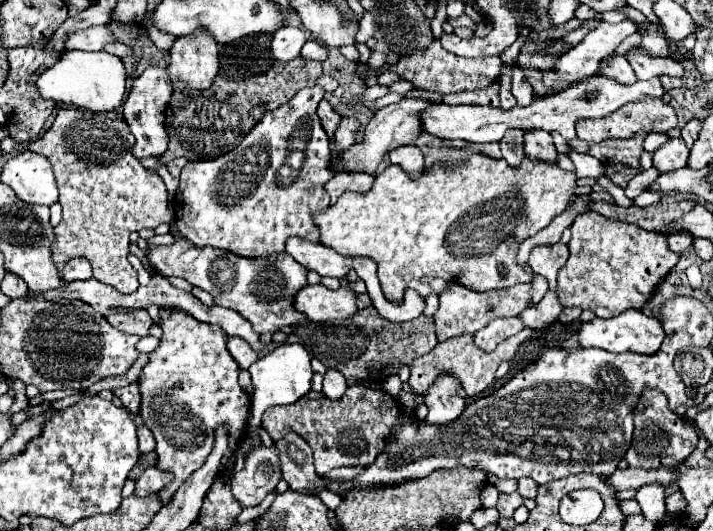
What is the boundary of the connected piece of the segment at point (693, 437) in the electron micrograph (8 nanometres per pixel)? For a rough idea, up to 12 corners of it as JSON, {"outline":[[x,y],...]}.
{"outline":[[645,390],[635,408],[629,468],[677,466],[697,432]]}

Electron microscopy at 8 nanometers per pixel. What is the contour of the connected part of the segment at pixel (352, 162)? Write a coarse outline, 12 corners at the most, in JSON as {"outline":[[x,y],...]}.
{"outline":[[403,98],[375,112],[363,140],[339,154],[343,172],[375,174],[389,150],[415,144],[435,102]]}

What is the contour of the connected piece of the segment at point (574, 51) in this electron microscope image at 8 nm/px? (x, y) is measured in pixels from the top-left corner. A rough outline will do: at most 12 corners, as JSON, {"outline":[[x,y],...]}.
{"outline":[[631,18],[601,22],[551,70],[539,70],[549,94],[585,80],[629,34]]}

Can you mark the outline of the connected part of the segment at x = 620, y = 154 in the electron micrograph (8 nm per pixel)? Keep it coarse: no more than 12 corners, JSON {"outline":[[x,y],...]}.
{"outline":[[647,130],[627,140],[607,138],[587,144],[575,138],[569,146],[603,164],[639,170]]}

